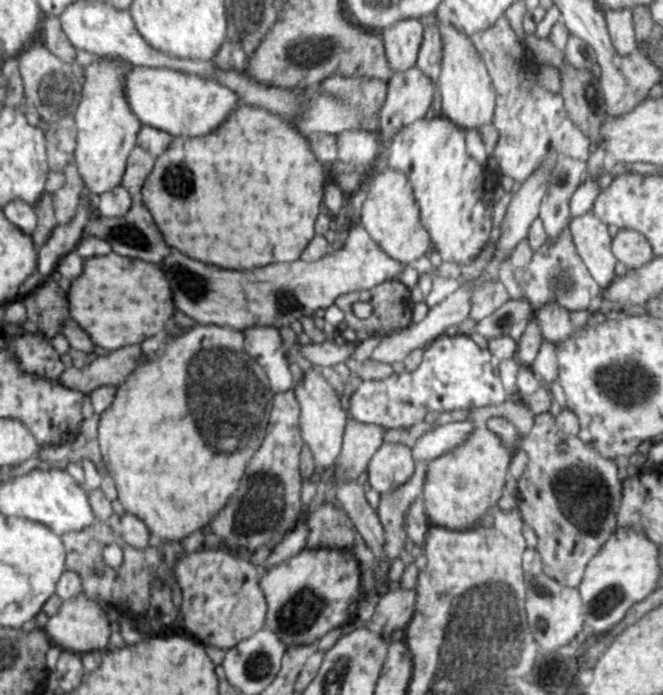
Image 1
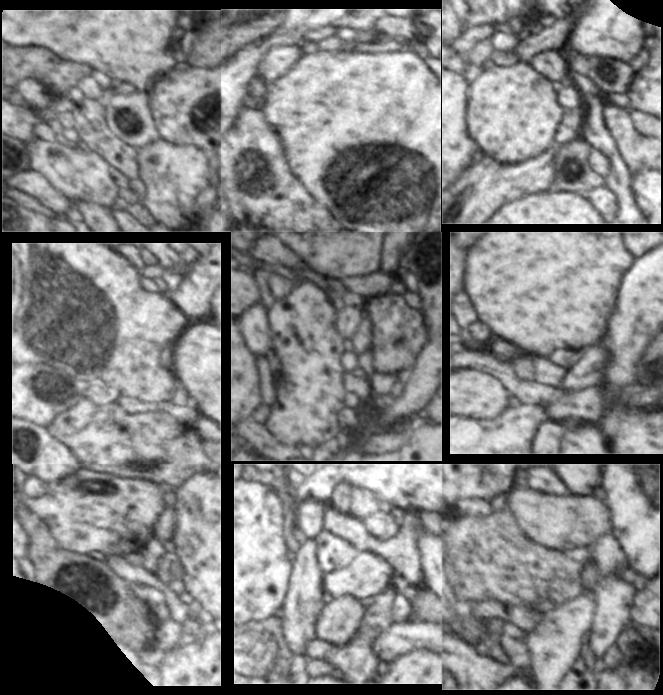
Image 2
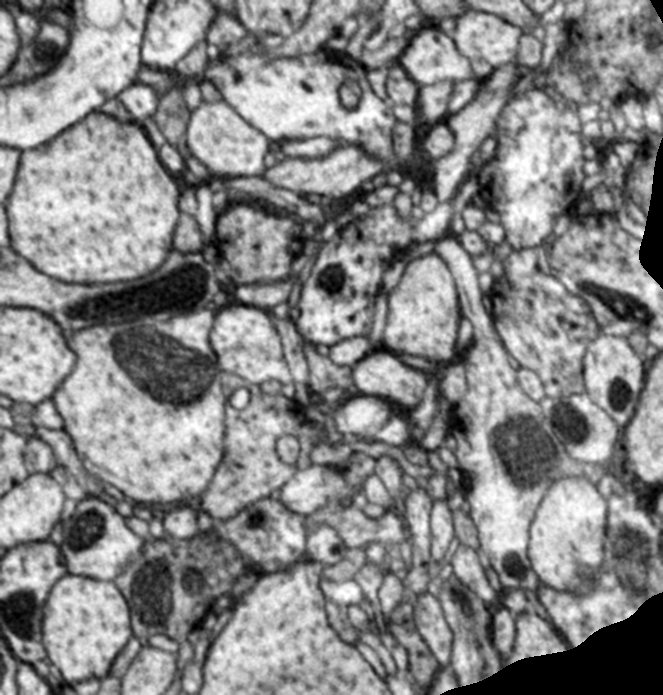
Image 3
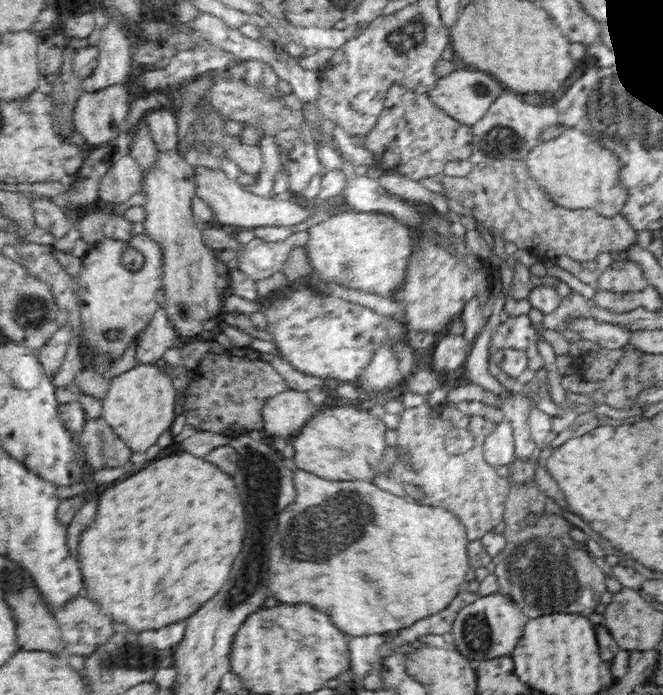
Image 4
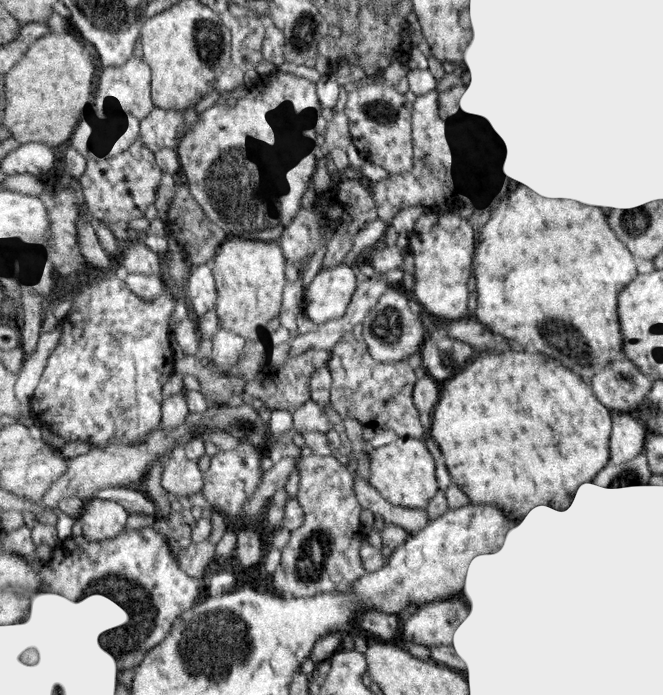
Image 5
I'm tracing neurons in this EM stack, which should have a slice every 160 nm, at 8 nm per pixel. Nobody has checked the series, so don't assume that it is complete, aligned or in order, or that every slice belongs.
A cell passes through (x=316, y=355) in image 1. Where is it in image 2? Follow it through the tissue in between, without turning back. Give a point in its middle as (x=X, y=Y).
(x=333, y=105)

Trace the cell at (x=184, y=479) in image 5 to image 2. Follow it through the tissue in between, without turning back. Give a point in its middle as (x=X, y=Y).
(x=366, y=575)

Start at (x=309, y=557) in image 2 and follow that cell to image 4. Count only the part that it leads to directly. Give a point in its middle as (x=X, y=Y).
(x=234, y=207)

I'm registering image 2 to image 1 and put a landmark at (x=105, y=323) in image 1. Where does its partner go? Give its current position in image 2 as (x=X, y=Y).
(x=498, y=99)

